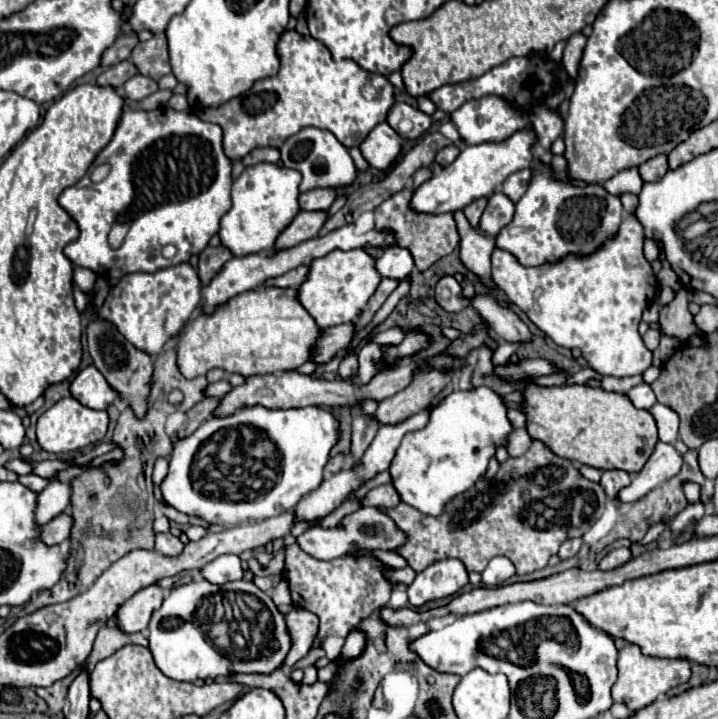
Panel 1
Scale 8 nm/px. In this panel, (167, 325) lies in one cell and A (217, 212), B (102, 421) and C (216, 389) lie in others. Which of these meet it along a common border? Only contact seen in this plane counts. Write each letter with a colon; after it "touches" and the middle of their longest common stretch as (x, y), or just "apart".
A: touches (151, 272)
B: apart
C: apart

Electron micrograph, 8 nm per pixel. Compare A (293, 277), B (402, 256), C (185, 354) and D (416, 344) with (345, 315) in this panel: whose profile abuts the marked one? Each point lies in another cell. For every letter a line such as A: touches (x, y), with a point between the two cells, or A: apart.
A: touches (306, 276)
B: touches (376, 268)
C: touches (307, 310)
D: apart

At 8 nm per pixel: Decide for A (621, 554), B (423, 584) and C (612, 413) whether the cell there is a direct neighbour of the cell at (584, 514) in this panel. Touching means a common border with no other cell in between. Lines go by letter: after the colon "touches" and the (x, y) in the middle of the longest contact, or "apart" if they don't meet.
A: apart
B: touches (446, 558)
C: touches (554, 452)

